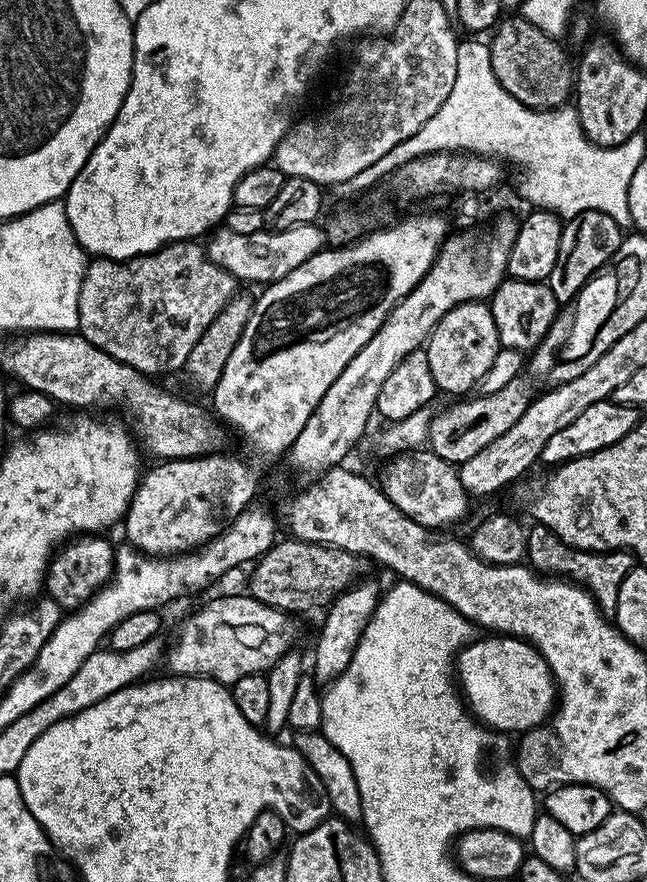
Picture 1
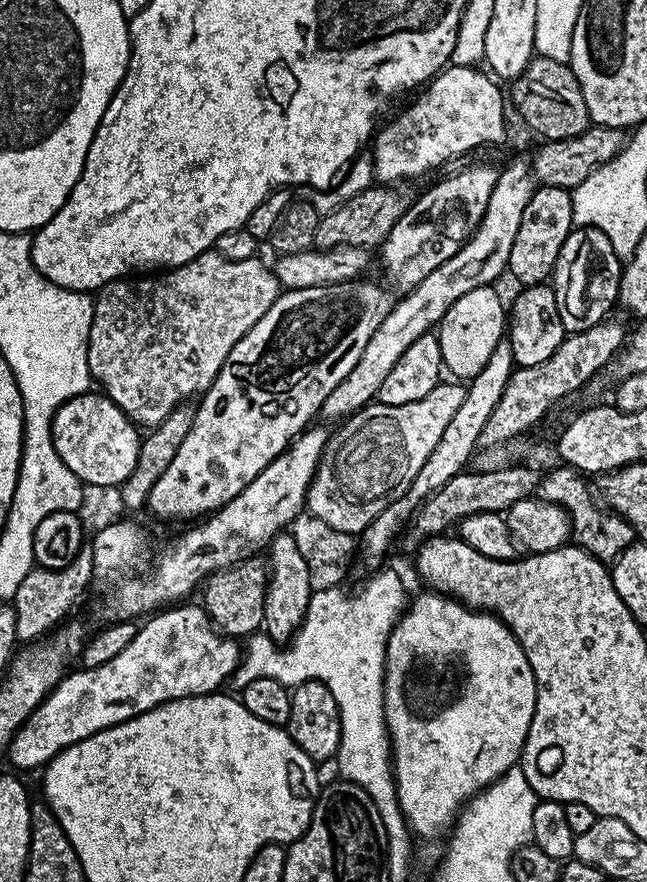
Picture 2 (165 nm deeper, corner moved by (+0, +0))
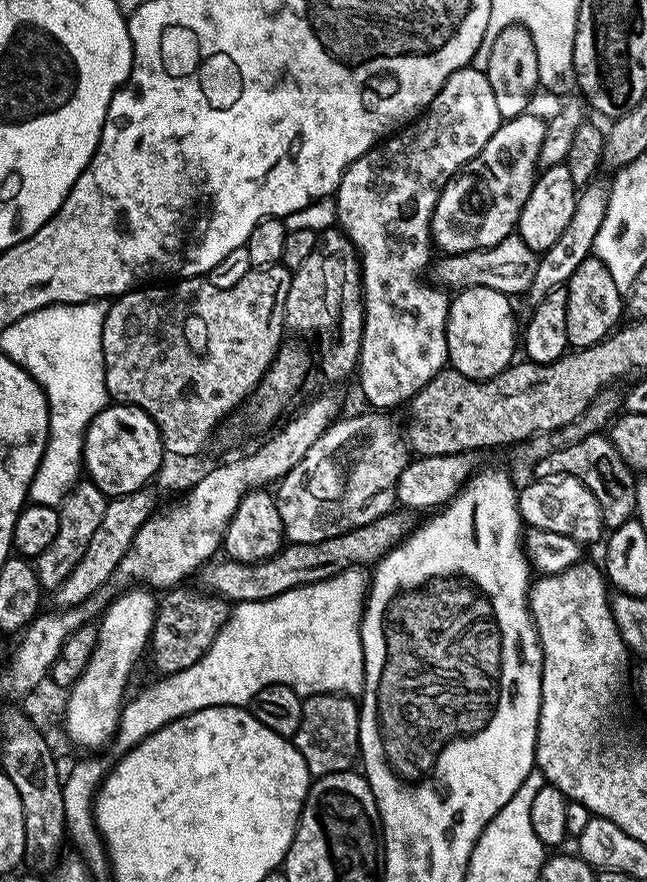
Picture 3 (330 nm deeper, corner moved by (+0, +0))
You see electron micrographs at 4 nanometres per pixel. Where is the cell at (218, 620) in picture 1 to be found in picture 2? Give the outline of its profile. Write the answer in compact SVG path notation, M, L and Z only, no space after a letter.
M185 603L183 606L168 606L147 619L137 627L134 642L121 650L110 662L93 668L77 667L69 671L52 687L52 692L26 718L24 725L12 735L12 741L6 753L6 759L16 768L43 769L62 750L74 746L82 738L90 738L110 726L118 726L146 710L154 710L159 704L165 704L178 698L191 696L211 696L219 693L242 659L242 648L231 636L225 636L204 611L203 607Z

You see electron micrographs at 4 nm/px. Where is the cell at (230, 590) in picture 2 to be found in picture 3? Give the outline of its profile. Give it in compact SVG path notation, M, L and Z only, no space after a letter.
M177 586L167 589L159 597L156 620L152 624L150 656L152 652L152 664L164 676L172 676L175 672L194 666L194 662L198 662L206 650L210 650L214 638L218 638L228 620L229 601L200 592L191 592L188 586Z

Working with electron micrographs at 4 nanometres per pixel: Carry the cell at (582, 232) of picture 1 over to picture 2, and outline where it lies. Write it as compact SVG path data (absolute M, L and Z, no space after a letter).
M573 227L566 242L562 242L558 262L550 277L565 333L590 330L590 326L605 320L612 307L617 307L621 271L622 258L614 254L614 246L610 246L610 238L606 238L602 230Z

